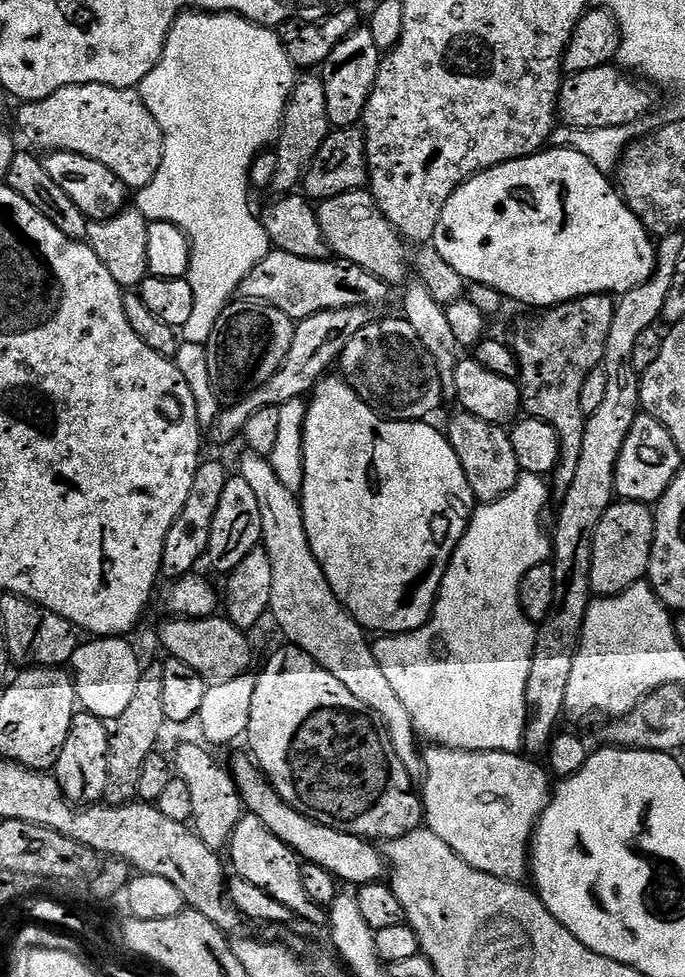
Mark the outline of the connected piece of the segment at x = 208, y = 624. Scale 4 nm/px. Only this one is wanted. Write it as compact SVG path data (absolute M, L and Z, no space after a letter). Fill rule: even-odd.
M217 614L205 620L165 619L160 628L160 644L174 660L186 662L190 670L198 670L209 682L238 678L249 671L252 664L252 644L247 640L245 629L231 624Z

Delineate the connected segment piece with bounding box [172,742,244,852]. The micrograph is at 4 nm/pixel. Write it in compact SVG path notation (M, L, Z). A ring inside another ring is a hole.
M186 742L179 746L172 761L177 775L189 787L194 811L191 821L196 835L210 849L220 852L231 840L234 826L244 815L244 807L231 773L225 767L223 769L209 752L201 743Z

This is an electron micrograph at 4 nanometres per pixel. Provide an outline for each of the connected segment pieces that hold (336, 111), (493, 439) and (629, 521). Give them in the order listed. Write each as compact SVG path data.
M361 26L338 42L338 46L334 46L334 54L324 60L322 79L326 90L326 114L333 129L354 128L363 121L366 102L376 85L381 59L382 50L378 42L374 42L374 34L370 34L366 26Z
M463 410L446 427L446 435L454 454L458 454L458 462L462 462L462 470L466 470L466 482L470 482L470 490L476 495L480 504L489 504L501 500L521 478L518 458L514 458L512 437L501 425L482 422L482 418L474 418L474 414Z
M617 499L602 514L592 539L590 586L597 597L622 594L630 586L641 583L648 575L650 554L654 546L656 517L647 504Z

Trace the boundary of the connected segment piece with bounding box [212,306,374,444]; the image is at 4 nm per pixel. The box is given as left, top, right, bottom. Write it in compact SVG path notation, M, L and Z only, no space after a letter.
M365 306L362 308L343 308L342 310L322 310L318 314L310 314L310 318L299 321L294 330L294 342L290 342L290 350L286 358L282 358L282 366L258 390L246 394L235 402L229 403L216 416L212 424L212 440L216 444L228 444L232 439L243 433L246 422L258 414L258 410L267 408L280 408L291 399L304 398L312 389L329 375L328 368L337 363L340 352L346 350L346 342L358 334L368 324L373 323L373 309Z

